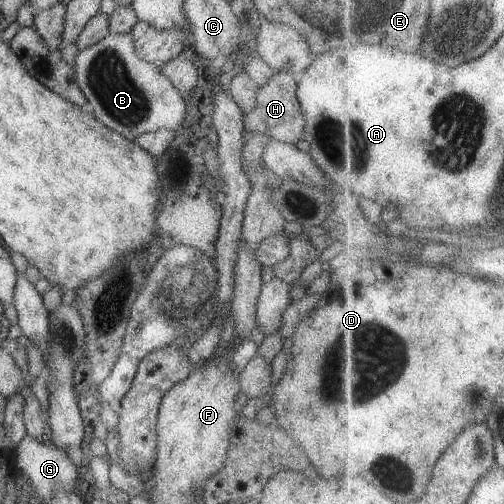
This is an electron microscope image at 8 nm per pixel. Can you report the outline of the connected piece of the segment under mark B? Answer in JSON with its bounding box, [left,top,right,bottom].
[72,32,186,141]

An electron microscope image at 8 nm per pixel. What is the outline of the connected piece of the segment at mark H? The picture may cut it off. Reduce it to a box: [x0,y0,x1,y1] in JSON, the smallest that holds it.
[242,71,304,144]

